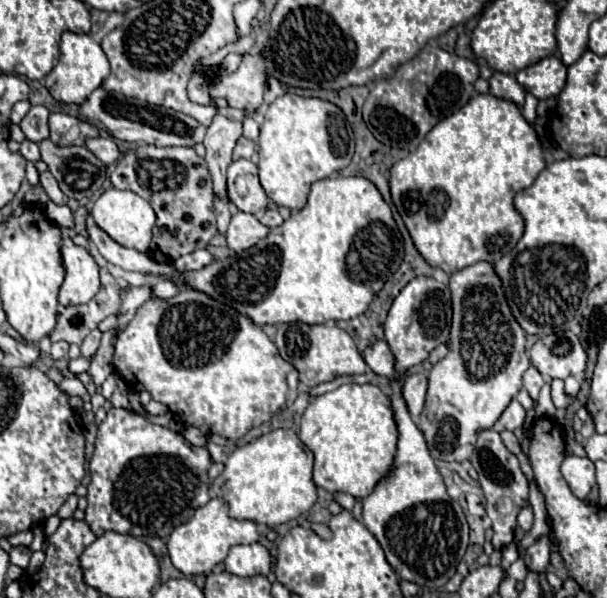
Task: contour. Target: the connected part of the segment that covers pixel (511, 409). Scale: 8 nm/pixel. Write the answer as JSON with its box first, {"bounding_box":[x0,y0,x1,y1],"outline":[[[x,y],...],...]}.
{"bounding_box":[494,399,524,431],"outline":[[[512,399],[506,411],[500,415],[500,419],[494,425],[494,431],[520,431],[524,425],[524,407]]]}

